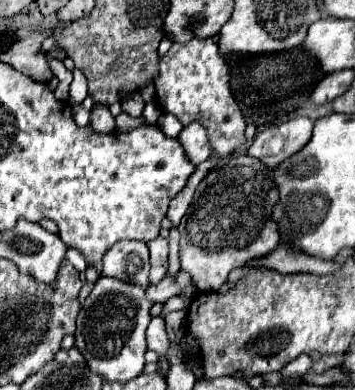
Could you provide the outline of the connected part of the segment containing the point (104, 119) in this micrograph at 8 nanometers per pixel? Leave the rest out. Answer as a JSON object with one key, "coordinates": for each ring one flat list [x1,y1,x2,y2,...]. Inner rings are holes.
{"coordinates":[[93,105,91,109,91,123,89,123,95,131,99,133,111,133,115,131,115,119,109,113,109,109,105,105]]}

